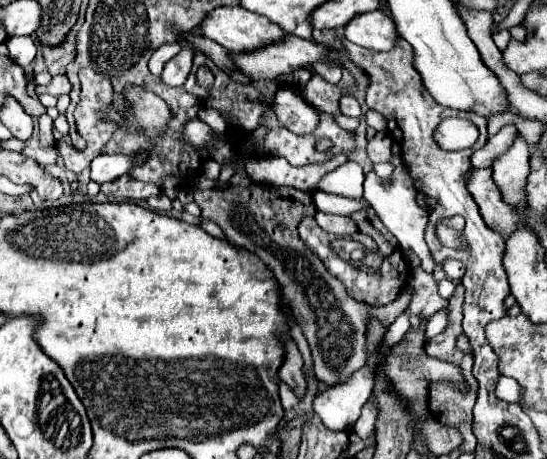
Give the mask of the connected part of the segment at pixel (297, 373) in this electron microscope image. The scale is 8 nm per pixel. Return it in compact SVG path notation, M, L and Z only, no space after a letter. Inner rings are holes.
M285 339L285 361L279 369L279 377L283 383L287 383L293 393L303 399L305 393L307 393L307 379L303 375L303 359L297 351L297 345L293 339Z

